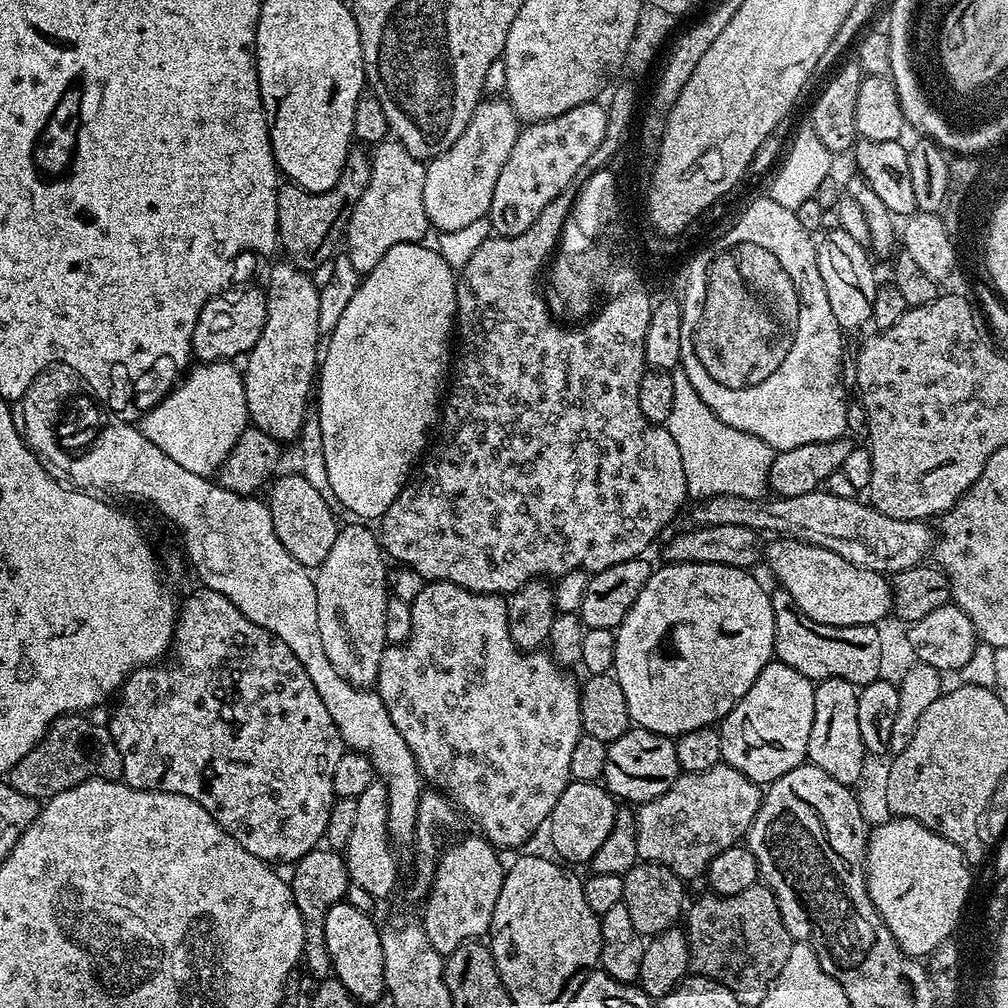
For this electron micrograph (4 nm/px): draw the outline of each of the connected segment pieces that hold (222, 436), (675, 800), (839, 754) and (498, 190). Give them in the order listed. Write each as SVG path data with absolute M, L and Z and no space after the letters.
M200 362L195 366L142 417L138 427L162 454L174 458L178 466L190 470L190 474L211 477L219 473L224 459L249 427L246 390L241 369L235 368L235 363Z
M723 762L702 774L683 773L670 790L666 790L666 794L635 809L636 855L641 861L666 865L685 882L691 882L695 876L703 877L708 871L708 863L718 858L722 850L737 847L747 837L748 827L750 822L754 822L754 814L758 814L761 799L761 785L753 782L746 773L734 770Z
M842 678L819 681L814 694L814 726L810 726L808 760L818 766L818 770L826 770L830 778L856 786L864 772L864 756L866 757L866 749L860 729L857 685Z
M593 102L574 106L574 110L566 110L566 114L558 114L549 120L521 127L514 150L510 150L510 158L506 158L506 166L502 166L498 182L494 182L494 198L490 198L486 217L493 233L513 236L522 234L522 230L531 226L534 218L542 214L546 202L554 202L554 198L566 190L570 178L601 145L606 134L606 122L607 112L603 103Z

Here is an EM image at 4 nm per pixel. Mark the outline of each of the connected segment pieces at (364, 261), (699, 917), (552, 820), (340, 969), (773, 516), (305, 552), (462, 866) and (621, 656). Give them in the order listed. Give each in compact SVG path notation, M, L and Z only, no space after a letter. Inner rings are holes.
M385 138L381 144L371 149L372 169L370 182L358 206L348 219L346 229L346 254L354 262L354 270L366 274L382 262L382 254L399 244L419 244L430 232L426 218L426 206L422 206L422 190L426 186L425 161L414 158L406 146L395 138Z
M760 882L750 890L742 890L742 894L707 895L693 904L691 901L686 908L688 967L697 976L724 984L740 1005L758 1006L778 974L782 974L794 943L782 922L776 896Z
M572 780L566 790L562 790L562 798L558 798L546 825L546 833L552 839L552 848L557 852L555 855L569 865L587 865L594 854L598 854L598 846L606 842L610 830L616 825L617 811L617 801L603 783Z
M347 902L330 906L326 914L326 950L332 963L331 975L346 986L357 1005L376 1004L385 995L384 959L382 958L381 929L376 928L369 913L356 909Z
M817 490L810 494L797 496L777 496L765 494L756 500L739 500L737 496L714 496L705 499L692 512L693 525L706 526L746 526L757 534L776 532L777 537L789 540L801 540L814 546L822 546L826 550L834 550L838 558L846 558L846 562L854 562L862 570L874 570L885 574L895 574L902 570L923 565L924 555L934 548L934 528L923 520L903 520L890 518L860 498L838 498L838 494L830 494L826 490Z
M277 475L271 481L271 488L272 497L267 497L266 503L274 518L274 534L278 534L278 542L282 542L298 562L309 566L326 562L326 554L330 554L330 546L334 546L338 531L337 513L326 506L322 496L302 476Z
M483 835L468 836L465 840L449 843L440 854L440 861L432 879L432 889L423 901L422 927L430 946L441 954L454 951L467 940L484 938L492 927L494 906L502 890L505 865L500 865L497 849Z
M665 563L663 567L657 567L653 571L646 586L642 586L642 594L638 594L634 606L630 606L626 618L620 627L615 629L614 675L616 681L622 686L622 694L626 694L626 706L630 706L630 718L633 725L675 738L690 730L719 725L720 721L728 715L728 711L744 697L746 690L750 690L750 686L754 686L754 678L758 678L758 674L762 674L762 670L773 659L776 650L774 646L774 610L769 589L764 589L751 576L753 574L751 571L721 564Z

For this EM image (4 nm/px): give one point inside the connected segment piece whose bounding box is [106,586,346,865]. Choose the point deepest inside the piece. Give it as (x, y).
(233, 722)

